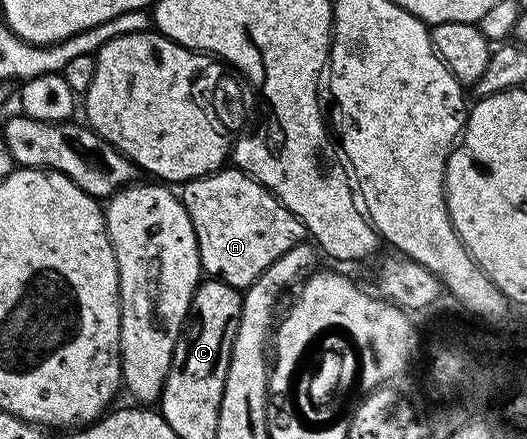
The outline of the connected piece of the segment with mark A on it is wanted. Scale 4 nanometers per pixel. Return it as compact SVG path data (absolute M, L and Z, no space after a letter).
M222 168L201 178L192 178L180 187L179 197L195 228L202 271L210 279L234 286L238 292L252 285L273 261L279 260L284 253L302 241L303 227L300 219L277 199L276 194L242 170Z

